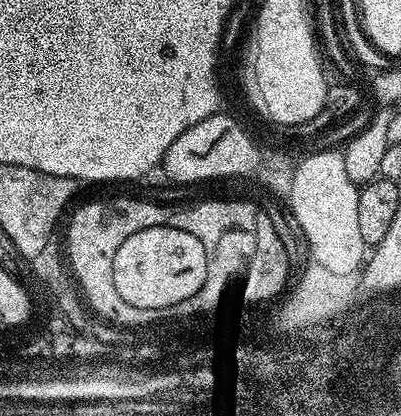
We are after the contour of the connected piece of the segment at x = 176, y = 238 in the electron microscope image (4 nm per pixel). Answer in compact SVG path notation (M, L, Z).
M175 227L165 230L146 230L146 234L137 234L138 238L130 236L122 250L118 251L115 262L115 279L122 297L129 299L138 306L159 306L162 303L172 302L174 299L186 297L202 281L203 258L202 248L187 234L182 234Z

